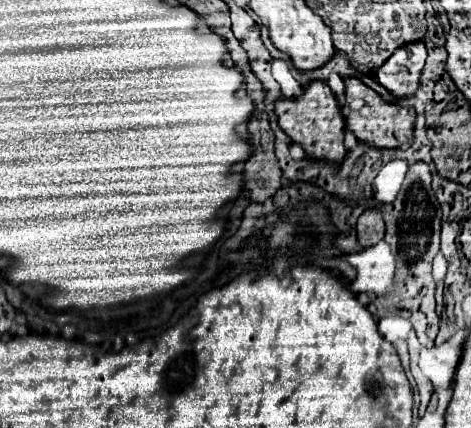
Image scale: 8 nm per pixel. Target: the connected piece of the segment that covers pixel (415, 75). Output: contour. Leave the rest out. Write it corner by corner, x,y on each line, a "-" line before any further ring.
423,41
407,43
405,47
397,47
391,53
391,57
377,69
375,77
395,97
409,97
419,85
425,57
427,49

